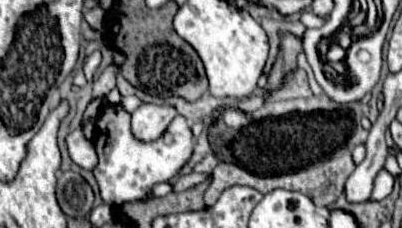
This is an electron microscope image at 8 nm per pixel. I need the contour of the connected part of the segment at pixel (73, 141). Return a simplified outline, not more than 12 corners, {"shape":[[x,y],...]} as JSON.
{"shape":[[82,130],[66,136],[70,158],[84,170],[92,170],[96,152]]}

